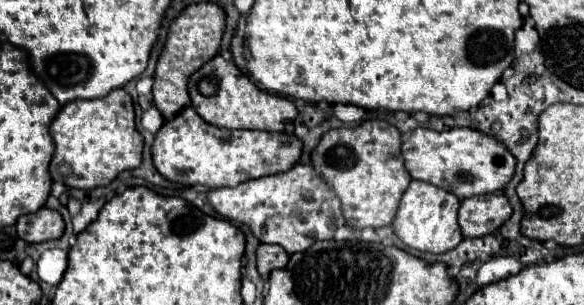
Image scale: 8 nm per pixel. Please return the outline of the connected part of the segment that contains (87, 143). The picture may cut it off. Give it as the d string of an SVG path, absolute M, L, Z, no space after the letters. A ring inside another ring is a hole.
M123 88L111 90L105 98L65 104L51 124L51 136L55 140L55 156L49 166L51 176L69 188L91 190L107 186L119 172L133 170L141 164L143 136L135 126L133 100Z

